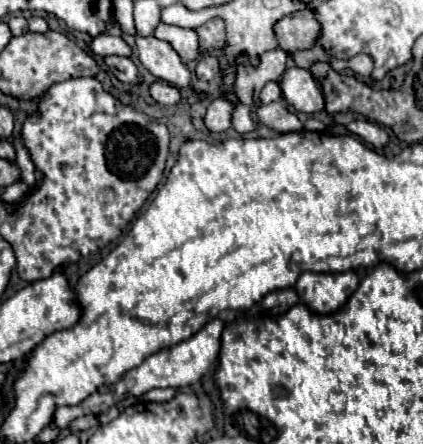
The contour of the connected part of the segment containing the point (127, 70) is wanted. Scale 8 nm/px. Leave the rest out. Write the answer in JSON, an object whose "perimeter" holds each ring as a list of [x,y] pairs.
{"perimeter":[[[108,55],[108,57],[104,57],[104,63],[112,69],[112,73],[122,83],[132,84],[135,82],[138,71],[136,71],[136,65],[130,61],[130,58]]]}

